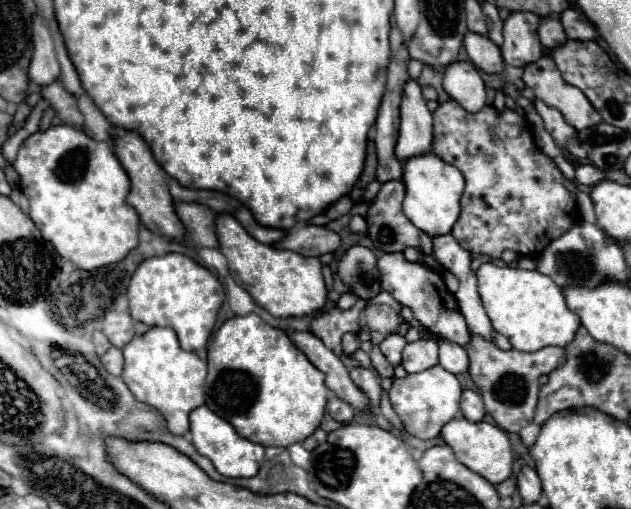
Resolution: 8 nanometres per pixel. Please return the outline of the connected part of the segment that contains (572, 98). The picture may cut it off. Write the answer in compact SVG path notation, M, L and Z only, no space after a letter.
M544 55L540 57L540 61L534 61L532 65L528 65L524 69L522 79L524 79L524 85L530 87L540 101L560 109L564 119L578 131L602 123L600 113L592 109L584 93L580 93L580 89L576 89L574 85L568 85L562 79L550 55Z

